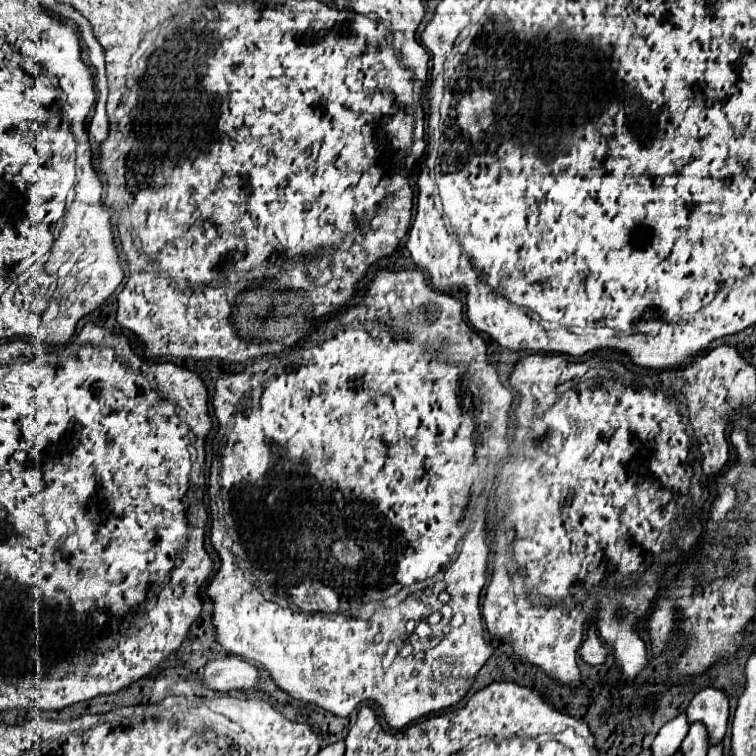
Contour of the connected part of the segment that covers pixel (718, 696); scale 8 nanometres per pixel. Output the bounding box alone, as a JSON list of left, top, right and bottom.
[687,687,729,741]

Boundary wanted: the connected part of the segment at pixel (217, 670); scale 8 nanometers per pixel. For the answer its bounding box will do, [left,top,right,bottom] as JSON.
[203,657,259,691]

